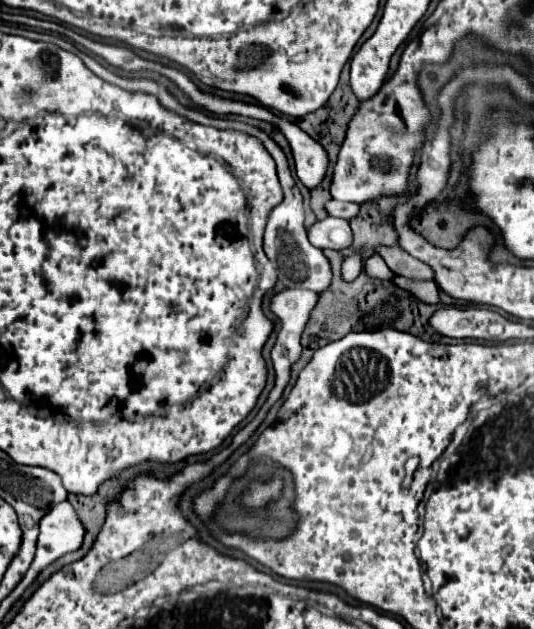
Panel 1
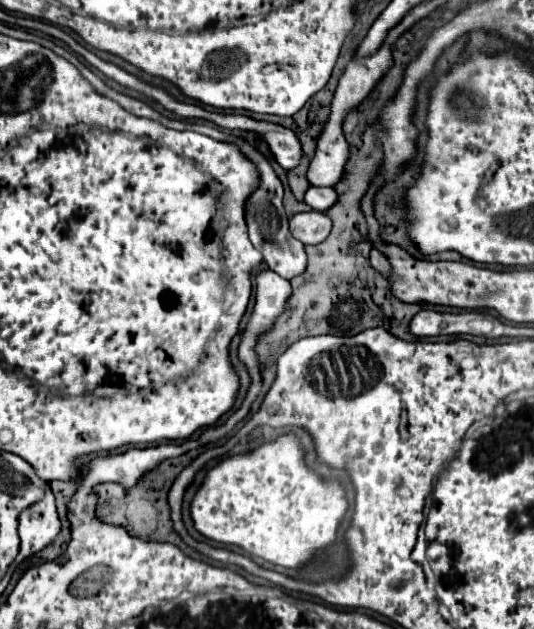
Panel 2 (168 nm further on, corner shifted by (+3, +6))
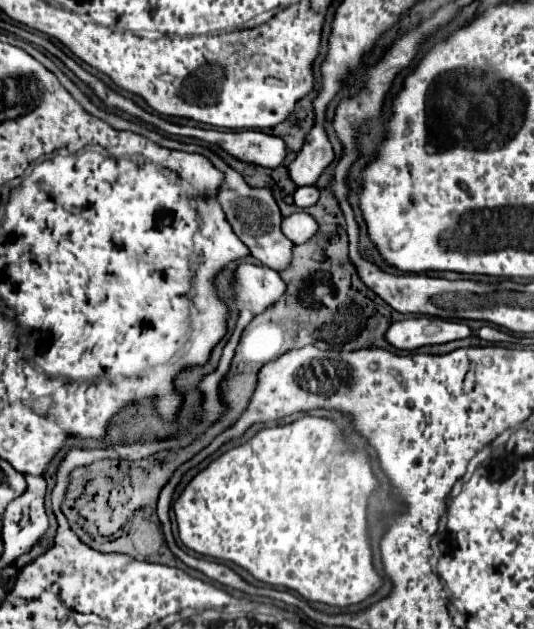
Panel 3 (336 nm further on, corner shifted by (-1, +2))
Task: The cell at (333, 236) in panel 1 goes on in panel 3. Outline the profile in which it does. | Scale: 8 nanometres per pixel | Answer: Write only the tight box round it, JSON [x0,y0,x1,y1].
[282,212,318,244]

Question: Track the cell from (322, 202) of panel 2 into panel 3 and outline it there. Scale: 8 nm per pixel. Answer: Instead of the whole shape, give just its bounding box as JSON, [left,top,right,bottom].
[294,186,320,208]

